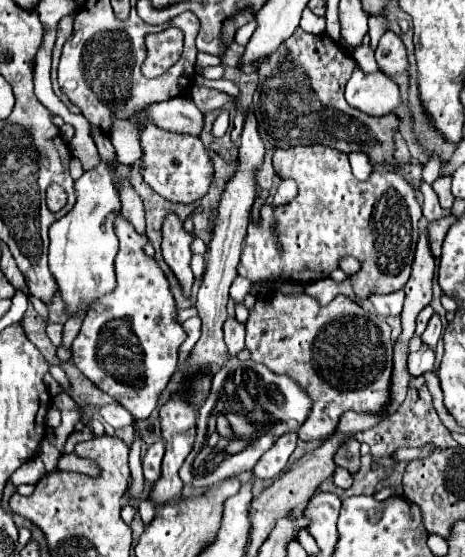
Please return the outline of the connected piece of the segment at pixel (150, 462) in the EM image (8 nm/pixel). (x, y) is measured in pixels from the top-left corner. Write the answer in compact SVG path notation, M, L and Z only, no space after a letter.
M157 441L157 443L153 443L153 445L147 449L147 453L145 453L145 457L143 457L143 475L145 475L145 479L147 479L149 483L153 483L155 479L159 479L159 475L161 475L163 451L165 451L163 443Z

